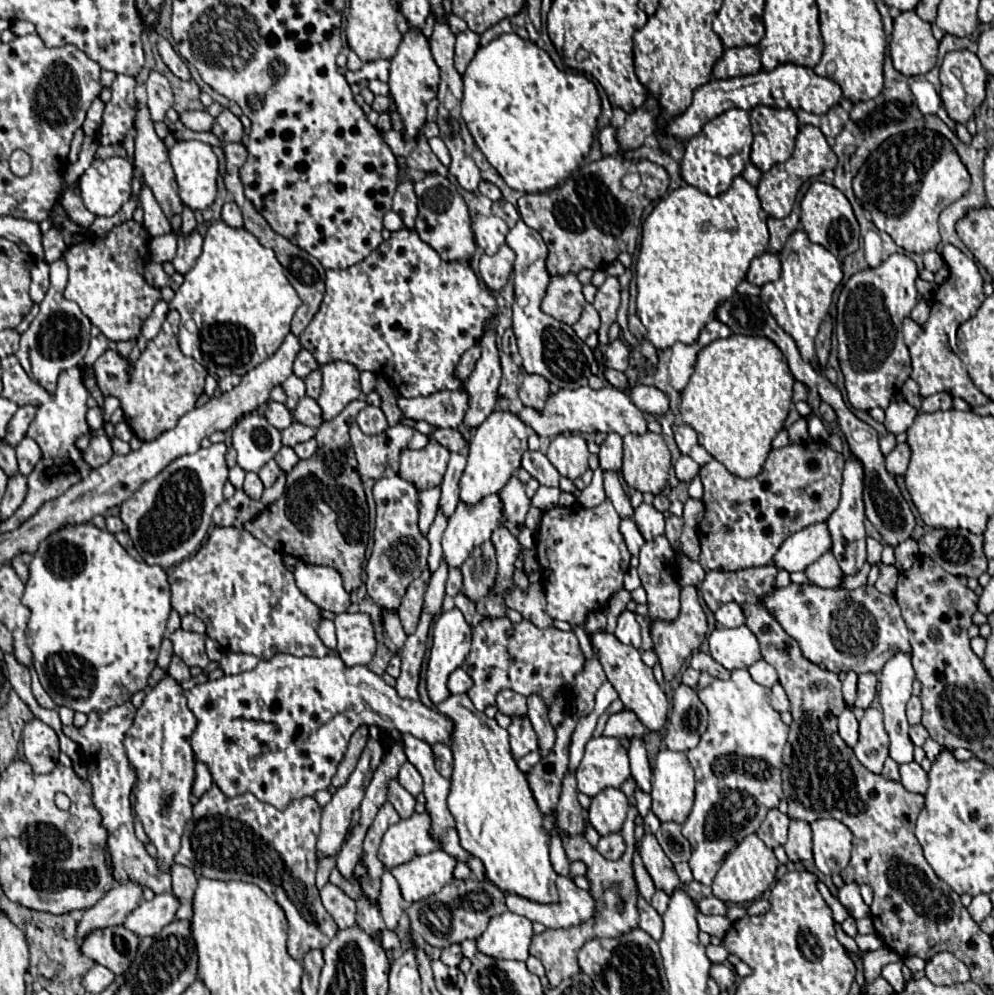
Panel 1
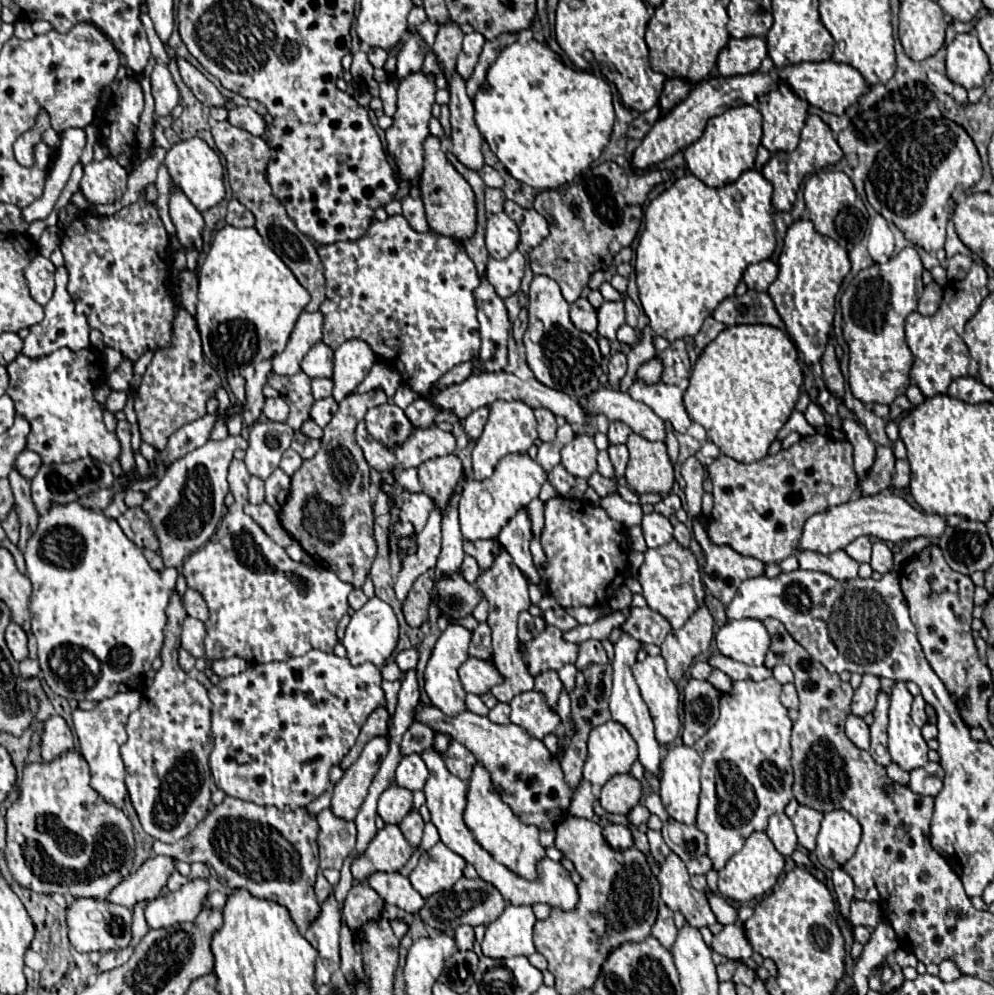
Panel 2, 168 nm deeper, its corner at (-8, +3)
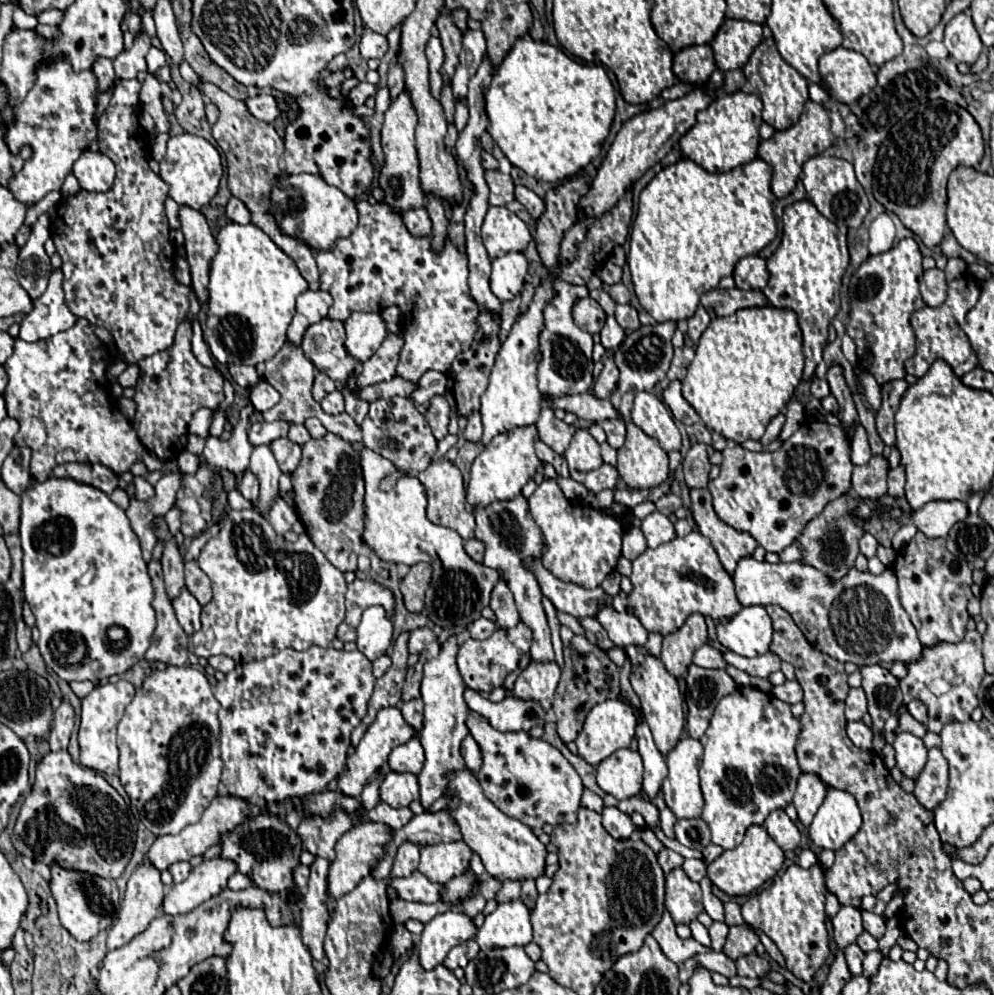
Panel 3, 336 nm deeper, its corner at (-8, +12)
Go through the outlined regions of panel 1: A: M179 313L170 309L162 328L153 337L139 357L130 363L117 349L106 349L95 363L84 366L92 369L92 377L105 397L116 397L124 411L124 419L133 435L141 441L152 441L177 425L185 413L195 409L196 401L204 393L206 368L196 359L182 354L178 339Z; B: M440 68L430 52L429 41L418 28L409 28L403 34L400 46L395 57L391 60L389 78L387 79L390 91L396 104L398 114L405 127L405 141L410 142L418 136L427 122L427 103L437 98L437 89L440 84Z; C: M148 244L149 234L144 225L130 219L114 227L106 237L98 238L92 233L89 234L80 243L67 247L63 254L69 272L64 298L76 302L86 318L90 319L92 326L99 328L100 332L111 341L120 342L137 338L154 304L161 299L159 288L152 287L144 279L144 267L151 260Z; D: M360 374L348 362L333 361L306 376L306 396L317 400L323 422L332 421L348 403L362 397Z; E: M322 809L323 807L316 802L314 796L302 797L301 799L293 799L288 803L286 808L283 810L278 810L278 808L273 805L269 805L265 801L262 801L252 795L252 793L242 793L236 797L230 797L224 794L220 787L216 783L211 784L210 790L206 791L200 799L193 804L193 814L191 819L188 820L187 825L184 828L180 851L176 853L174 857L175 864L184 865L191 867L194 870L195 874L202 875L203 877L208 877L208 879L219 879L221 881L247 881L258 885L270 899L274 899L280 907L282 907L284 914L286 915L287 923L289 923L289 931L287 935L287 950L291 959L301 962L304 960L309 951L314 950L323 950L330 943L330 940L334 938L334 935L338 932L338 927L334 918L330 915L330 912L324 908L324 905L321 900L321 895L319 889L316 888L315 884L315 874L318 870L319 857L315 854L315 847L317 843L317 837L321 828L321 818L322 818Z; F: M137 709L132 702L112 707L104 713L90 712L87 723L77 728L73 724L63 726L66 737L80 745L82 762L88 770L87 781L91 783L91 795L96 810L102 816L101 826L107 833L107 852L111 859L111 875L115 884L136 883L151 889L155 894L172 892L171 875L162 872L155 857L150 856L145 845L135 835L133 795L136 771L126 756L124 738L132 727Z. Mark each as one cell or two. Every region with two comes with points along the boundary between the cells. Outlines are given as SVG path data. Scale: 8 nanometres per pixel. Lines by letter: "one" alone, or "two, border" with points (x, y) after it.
A: one
B: one
C: one
D: two, border (320, 368), (322, 383), (317, 399)
E: one
F: one

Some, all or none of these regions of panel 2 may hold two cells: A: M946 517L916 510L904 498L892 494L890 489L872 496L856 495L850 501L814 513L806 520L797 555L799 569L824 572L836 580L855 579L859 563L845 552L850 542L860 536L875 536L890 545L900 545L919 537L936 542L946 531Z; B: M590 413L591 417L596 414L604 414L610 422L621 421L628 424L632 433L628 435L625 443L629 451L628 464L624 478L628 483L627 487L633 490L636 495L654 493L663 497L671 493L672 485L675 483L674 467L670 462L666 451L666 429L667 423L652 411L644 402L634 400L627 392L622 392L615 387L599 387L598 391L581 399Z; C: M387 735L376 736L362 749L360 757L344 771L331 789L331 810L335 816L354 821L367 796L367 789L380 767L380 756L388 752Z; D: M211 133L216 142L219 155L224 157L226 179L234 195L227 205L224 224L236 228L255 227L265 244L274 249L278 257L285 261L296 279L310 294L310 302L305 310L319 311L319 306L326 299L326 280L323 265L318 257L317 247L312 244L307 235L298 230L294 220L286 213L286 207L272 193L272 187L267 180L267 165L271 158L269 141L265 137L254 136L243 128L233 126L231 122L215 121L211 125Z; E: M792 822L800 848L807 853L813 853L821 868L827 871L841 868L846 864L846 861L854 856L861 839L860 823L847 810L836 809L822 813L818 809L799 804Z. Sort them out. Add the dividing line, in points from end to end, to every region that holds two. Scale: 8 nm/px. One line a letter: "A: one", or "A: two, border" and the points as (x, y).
A: two, border (844, 549), (838, 549), (829, 553), (822, 553), (812, 549), (799, 550)
B: two, border (632, 432), (634, 431), (647, 439), (663, 442)
C: one
D: two, border (232, 197), (235, 197), (253, 215), (255, 226)
E: two, border (823, 813), (817, 833), (813, 852)

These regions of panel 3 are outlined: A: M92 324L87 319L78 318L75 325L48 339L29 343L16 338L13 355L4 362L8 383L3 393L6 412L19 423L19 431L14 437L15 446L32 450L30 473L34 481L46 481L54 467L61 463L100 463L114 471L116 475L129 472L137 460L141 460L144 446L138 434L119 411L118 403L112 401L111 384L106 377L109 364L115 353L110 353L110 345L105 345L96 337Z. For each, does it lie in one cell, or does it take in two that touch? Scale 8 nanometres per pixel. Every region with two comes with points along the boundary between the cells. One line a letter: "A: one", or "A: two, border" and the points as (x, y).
A: one

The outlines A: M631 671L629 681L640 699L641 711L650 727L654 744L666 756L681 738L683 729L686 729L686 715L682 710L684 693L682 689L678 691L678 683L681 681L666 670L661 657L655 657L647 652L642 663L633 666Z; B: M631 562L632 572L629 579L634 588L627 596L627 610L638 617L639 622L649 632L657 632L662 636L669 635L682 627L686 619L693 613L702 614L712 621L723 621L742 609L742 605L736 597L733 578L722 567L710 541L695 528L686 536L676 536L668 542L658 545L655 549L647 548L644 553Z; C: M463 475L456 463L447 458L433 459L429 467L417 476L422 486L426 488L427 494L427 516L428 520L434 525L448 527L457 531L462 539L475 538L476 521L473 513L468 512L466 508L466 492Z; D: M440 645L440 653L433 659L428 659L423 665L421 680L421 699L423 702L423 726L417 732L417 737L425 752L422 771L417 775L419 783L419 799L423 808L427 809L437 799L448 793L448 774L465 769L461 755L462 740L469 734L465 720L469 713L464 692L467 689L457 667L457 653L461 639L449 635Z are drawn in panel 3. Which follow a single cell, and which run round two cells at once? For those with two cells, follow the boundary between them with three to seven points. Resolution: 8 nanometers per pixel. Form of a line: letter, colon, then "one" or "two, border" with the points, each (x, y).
A: one
B: one
C: one
D: one

